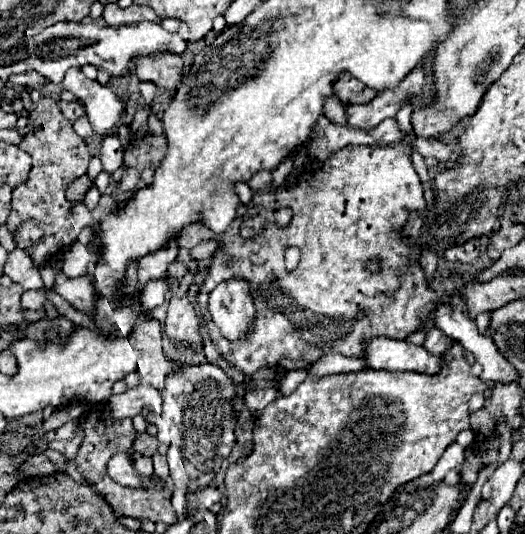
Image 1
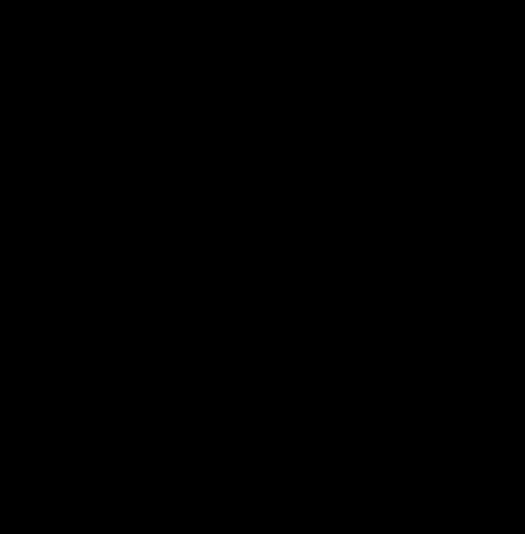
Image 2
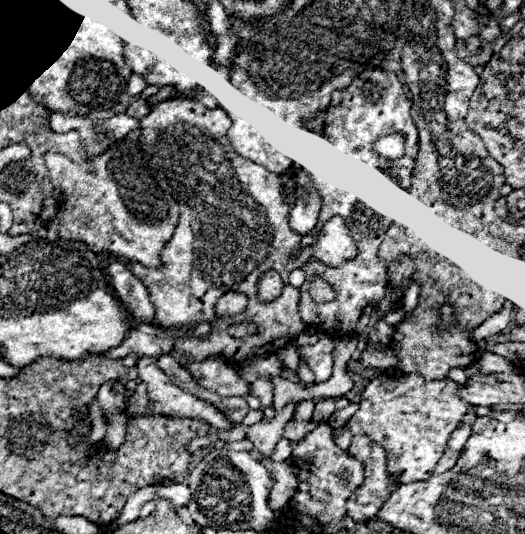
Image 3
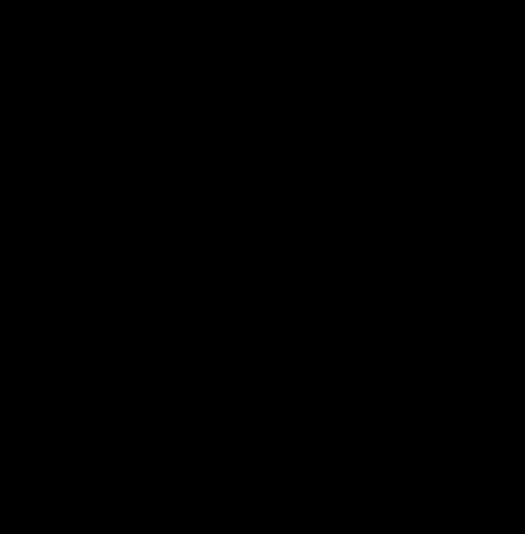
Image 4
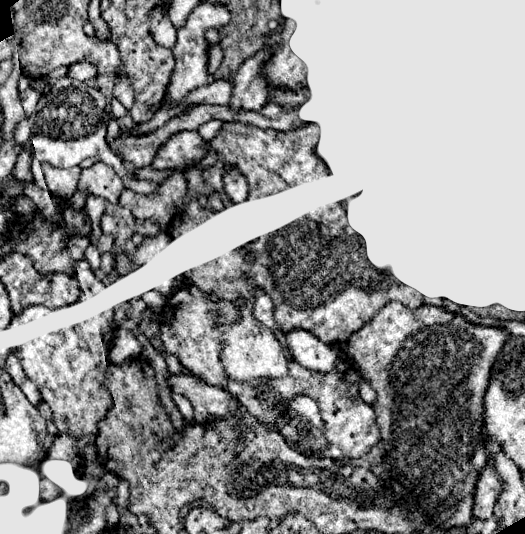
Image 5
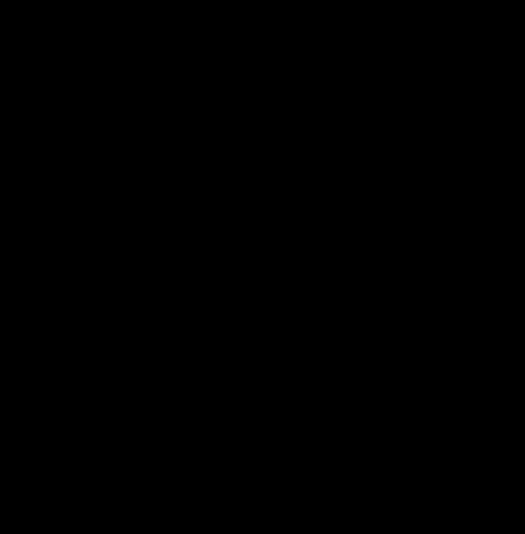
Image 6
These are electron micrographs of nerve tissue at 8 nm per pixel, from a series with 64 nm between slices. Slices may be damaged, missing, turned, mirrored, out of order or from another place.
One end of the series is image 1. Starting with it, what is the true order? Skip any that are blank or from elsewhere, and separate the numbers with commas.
1, 5, 3

